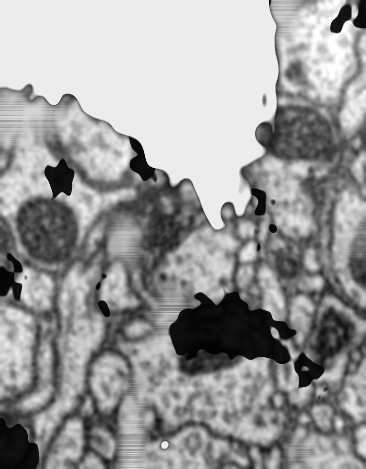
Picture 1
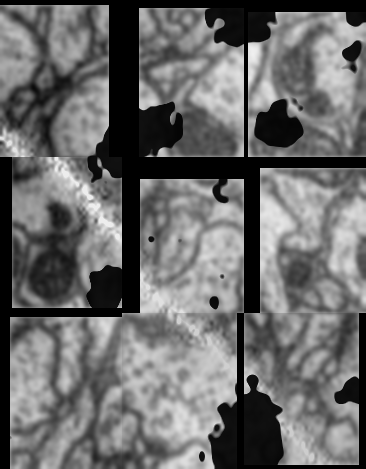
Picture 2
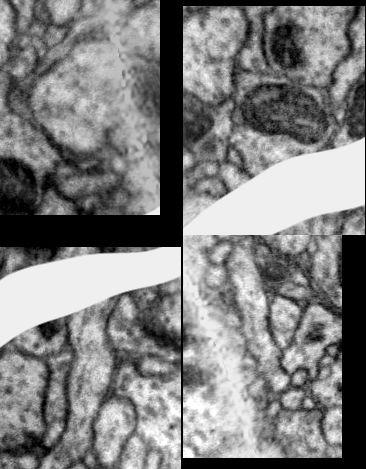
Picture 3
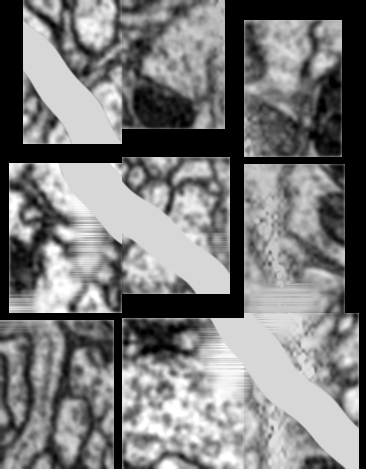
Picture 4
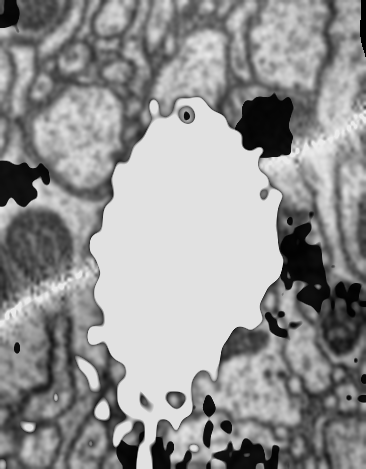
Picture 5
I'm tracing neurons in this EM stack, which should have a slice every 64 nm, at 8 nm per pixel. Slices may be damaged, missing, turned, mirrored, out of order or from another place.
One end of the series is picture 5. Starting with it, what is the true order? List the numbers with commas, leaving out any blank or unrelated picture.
5, 1, 3, 4, 2

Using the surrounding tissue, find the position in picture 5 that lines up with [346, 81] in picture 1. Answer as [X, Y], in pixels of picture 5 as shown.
[322, 69]

